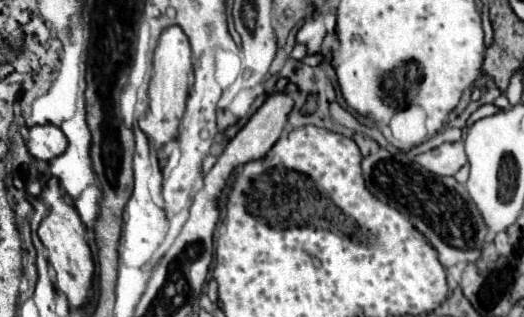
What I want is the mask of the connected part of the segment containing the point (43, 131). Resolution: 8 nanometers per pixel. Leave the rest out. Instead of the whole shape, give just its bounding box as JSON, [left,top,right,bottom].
[27,125,67,161]

